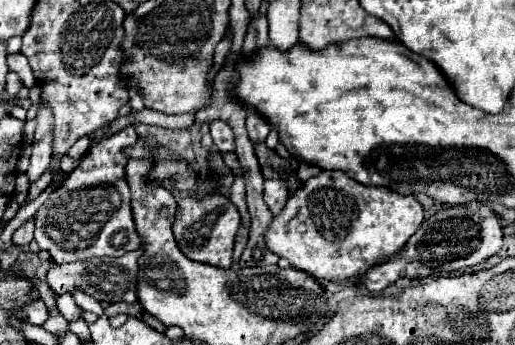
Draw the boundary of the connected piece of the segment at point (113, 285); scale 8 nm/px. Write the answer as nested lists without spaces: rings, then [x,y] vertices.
[[[141,249],[125,253],[123,257],[103,257],[103,259],[89,259],[83,263],[69,263],[69,265],[51,265],[47,277],[49,285],[55,293],[65,293],[73,289],[81,289],[89,295],[93,295],[97,301],[127,301],[133,303],[137,301],[137,273],[139,273],[139,257]]]

